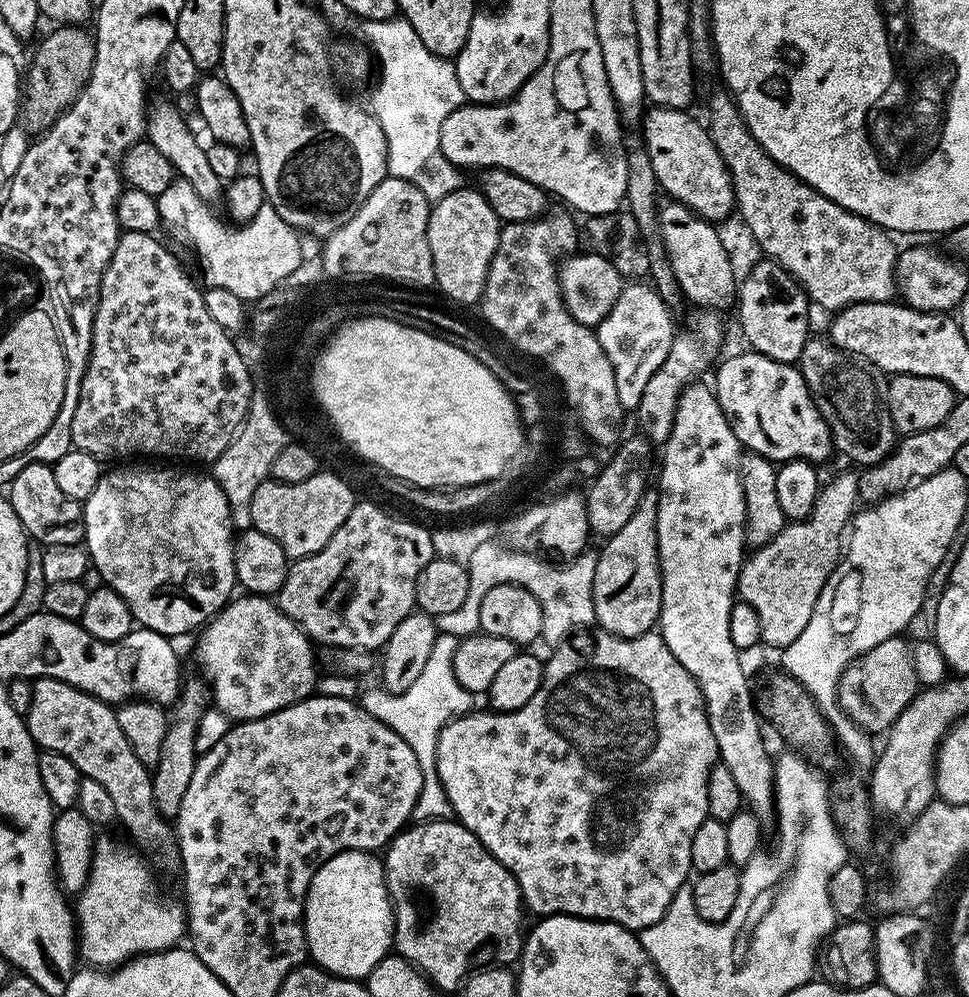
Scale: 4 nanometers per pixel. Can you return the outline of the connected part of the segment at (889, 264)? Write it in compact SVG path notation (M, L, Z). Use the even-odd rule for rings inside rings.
M721 90L716 92L708 100L708 120L706 119L706 127L710 135L714 146L718 146L718 154L722 154L722 162L726 162L728 167L728 173L732 179L732 185L734 186L734 194L736 195L736 207L735 211L740 212L740 216L744 219L744 224L748 227L750 235L756 239L756 244L761 248L763 255L769 260L774 260L776 263L786 269L786 271L804 287L804 292L808 295L809 301L813 305L816 304L820 308L825 308L828 314L835 314L840 309L850 306L851 304L861 304L862 302L882 302L883 300L891 301L893 297L897 295L898 289L896 287L896 258L898 255L897 245L892 245L893 237L889 235L883 228L875 227L864 219L864 217L854 214L850 210L846 210L842 206L838 206L830 198L826 198L818 190L814 190L809 184L804 184L802 181L792 173L788 168L784 168L774 158L770 158L770 154L766 154L766 150L758 141L754 138L754 134L750 134L750 130L746 126L744 121L744 115L740 113L740 107L733 100L731 92L727 90Z

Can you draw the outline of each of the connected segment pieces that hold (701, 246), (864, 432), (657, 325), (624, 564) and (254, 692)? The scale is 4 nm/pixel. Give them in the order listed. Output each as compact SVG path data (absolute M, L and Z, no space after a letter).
M666 202L659 205L662 241L668 251L670 266L677 278L681 293L704 310L716 310L738 292L738 272L732 269L732 260L724 249L724 240L716 233L717 225L703 220L684 204Z
M809 338L798 361L808 392L832 435L832 446L860 466L882 462L898 443L898 433L885 403L886 376L870 361L844 352L827 339Z
M628 282L620 291L618 302L614 302L614 310L606 314L601 324L596 325L594 331L596 340L602 346L606 358L610 358L610 366L614 366L614 384L618 386L618 402L622 402L625 410L634 410L642 402L642 394L646 391L646 382L650 382L654 370L666 362L666 354L670 354L674 327L669 305L661 298L653 285L648 282Z
M646 490L639 500L634 514L618 532L603 543L603 550L597 555L594 570L594 614L596 624L612 636L628 639L644 636L658 623L661 612L662 586L660 555L658 554L657 508L660 495L657 491Z
M251 594L237 595L208 621L199 636L196 660L204 671L203 679L210 685L211 703L219 712L226 714L229 721L257 720L266 714L297 704L299 700L305 700L317 691L317 649L308 635L280 609L275 599Z

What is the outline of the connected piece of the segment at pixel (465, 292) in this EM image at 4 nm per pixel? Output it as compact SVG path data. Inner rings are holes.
M460 188L457 192L445 191L431 205L428 241L436 275L435 287L441 288L456 304L476 306L486 286L486 274L494 258L494 250L498 250L502 222L494 214L483 192L472 188Z

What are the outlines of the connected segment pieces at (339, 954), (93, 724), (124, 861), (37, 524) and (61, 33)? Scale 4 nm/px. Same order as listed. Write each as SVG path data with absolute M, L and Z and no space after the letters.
M340 852L316 871L308 887L308 896L304 899L304 937L308 940L308 956L319 967L325 968L327 972L332 972L335 976L345 976L347 980L363 981L374 970L374 966L378 966L378 962L382 962L382 958L393 951L395 930L396 917L392 914L392 899L388 897L384 862L379 855L372 852Z
M40 678L32 684L32 701L26 717L28 732L37 749L63 754L78 766L81 777L85 781L93 780L102 791L108 795L110 803L116 807L118 815L124 819L124 828L132 835L131 843L145 857L157 860L160 864L176 864L180 858L180 849L176 846L176 833L170 827L169 821L158 814L152 797L152 774L144 767L144 763L134 754L130 742L126 742L126 734L122 734L122 726L118 726L116 708L109 703L104 703L96 696L76 689L66 682L55 678Z
M101 835L96 841L96 848L92 851L92 865L90 866L90 874L88 881L83 890L75 897L74 900L74 919L76 922L76 930L78 933L78 956L85 965L91 966L97 970L112 970L117 966L131 960L133 956L142 956L149 952L165 952L168 948L175 948L181 943L180 939L186 936L186 908L179 899L176 900L172 896L160 896L160 888L156 885L156 880L152 877L152 872L148 869L149 861L135 847L129 846L127 843L119 844L110 837Z
M31 464L13 478L6 495L12 501L14 510L22 522L24 531L33 541L41 545L66 546L79 545L84 538L84 509L81 501L66 498L58 481L54 479L52 465Z
M56 26L53 32L41 42L32 56L32 66L22 80L22 127L30 134L45 132L59 116L78 99L90 74L94 70L96 41L93 33L84 26Z

